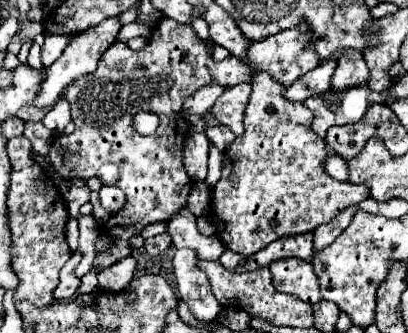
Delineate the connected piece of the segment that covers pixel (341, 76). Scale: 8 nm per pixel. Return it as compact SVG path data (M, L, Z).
M345 49L345 53L337 59L337 69L333 75L333 89L349 89L363 85L369 79L367 63L363 53L357 49Z

